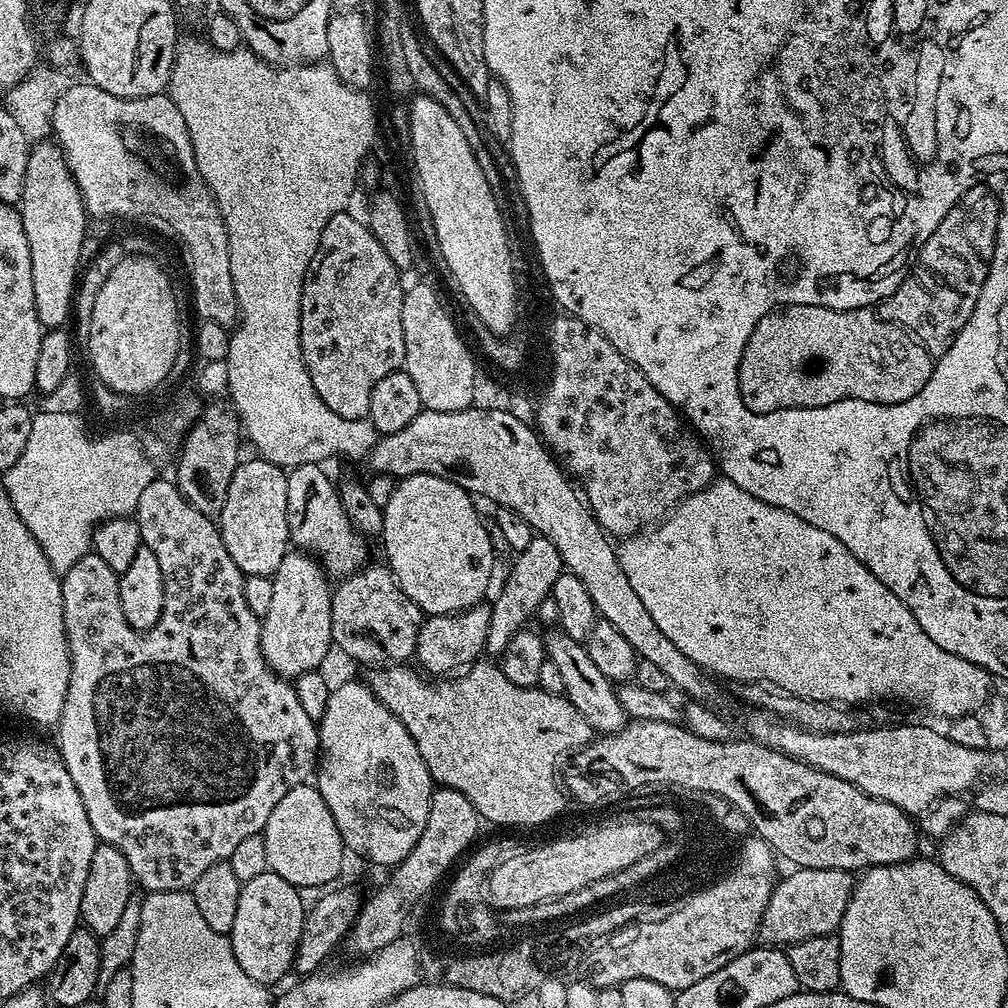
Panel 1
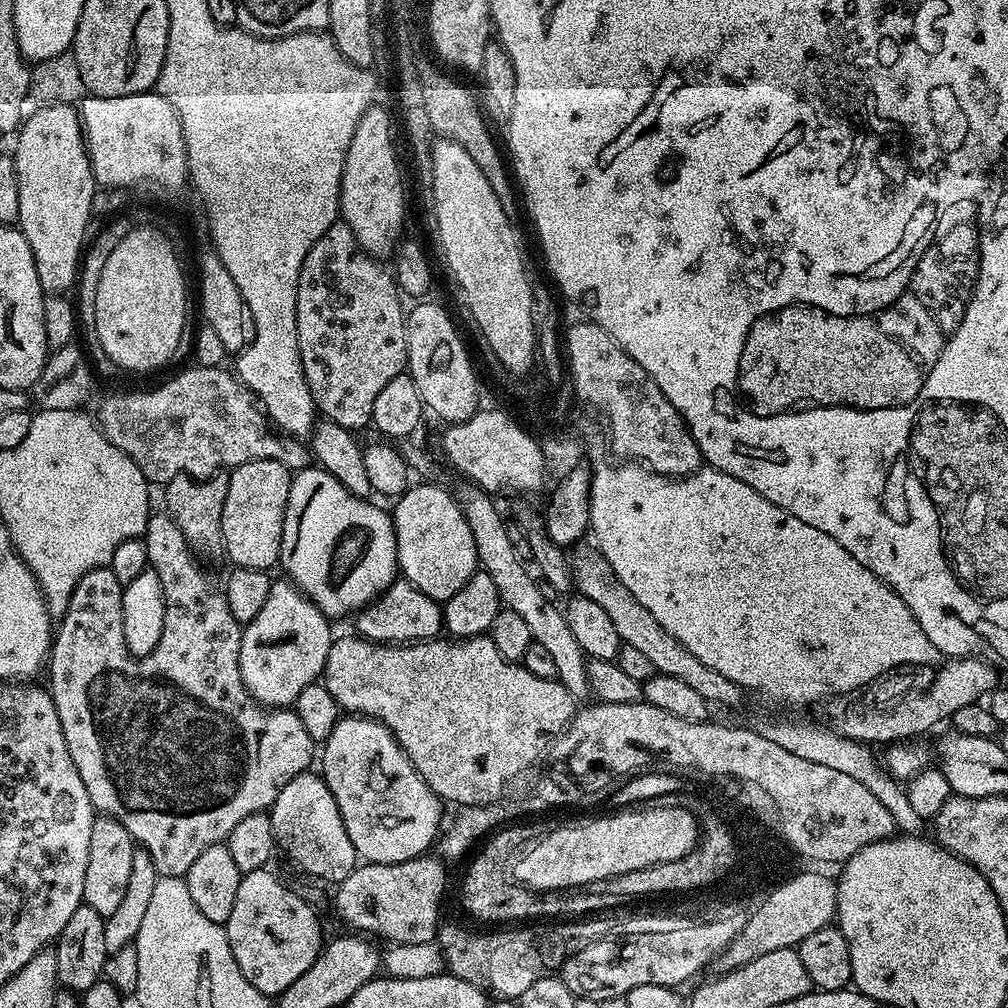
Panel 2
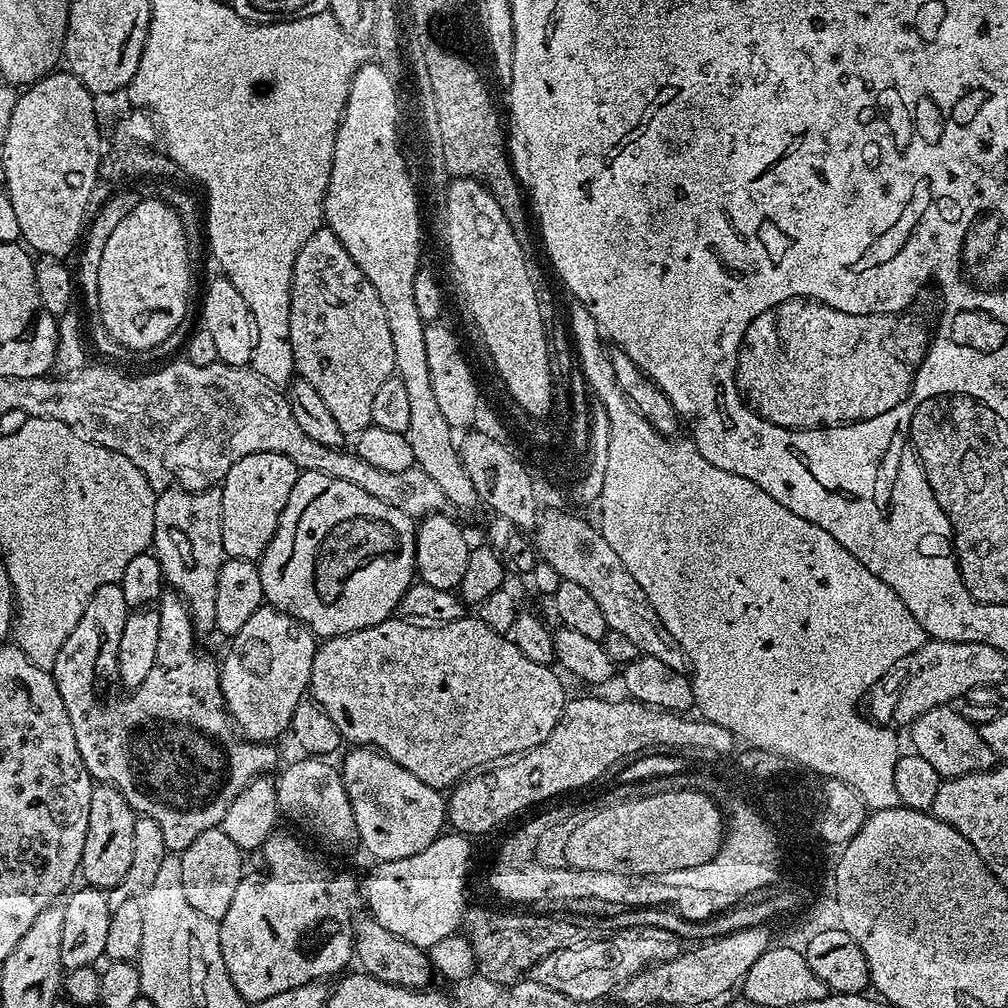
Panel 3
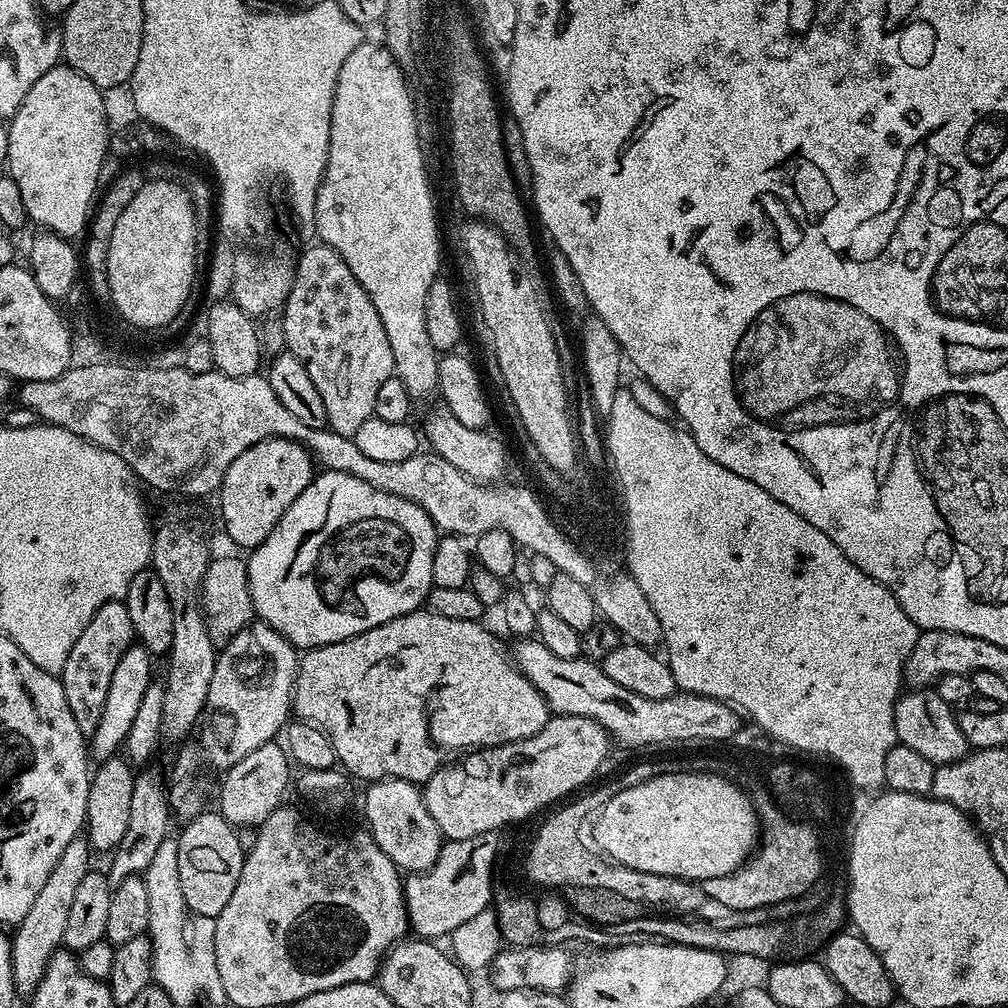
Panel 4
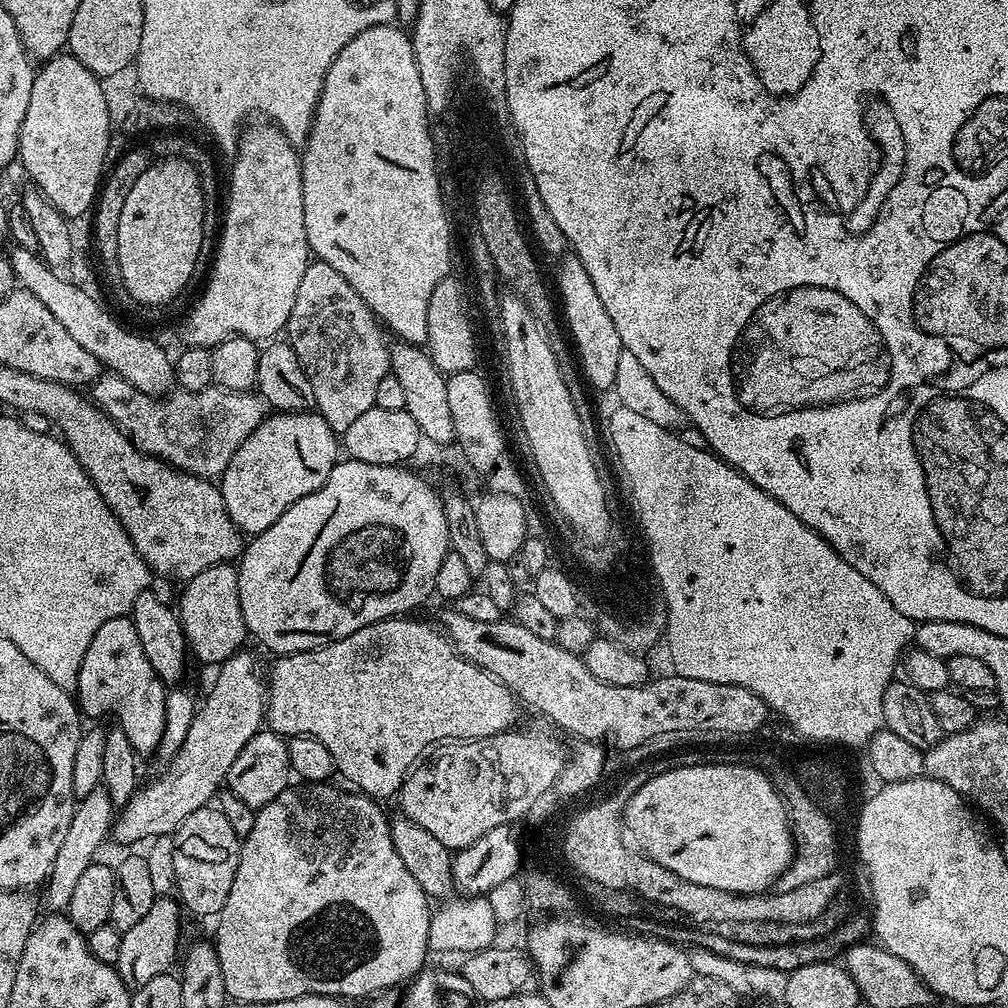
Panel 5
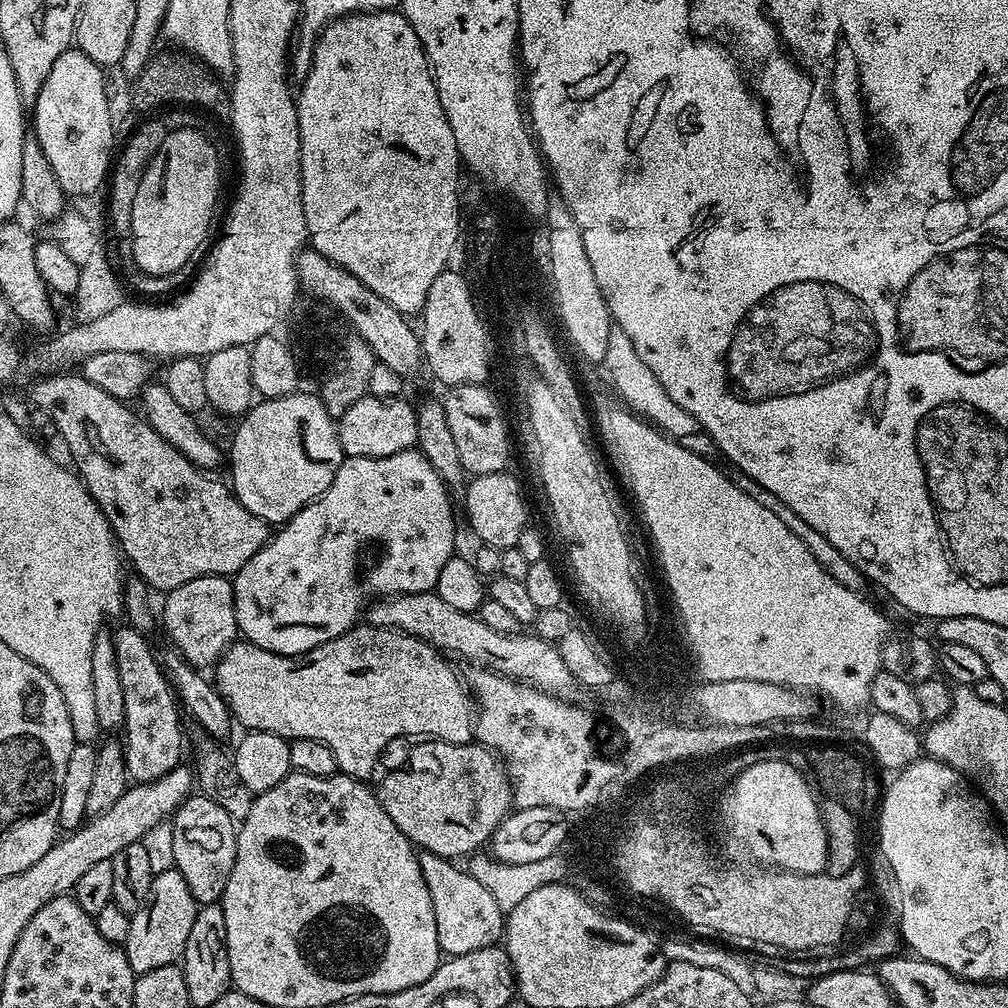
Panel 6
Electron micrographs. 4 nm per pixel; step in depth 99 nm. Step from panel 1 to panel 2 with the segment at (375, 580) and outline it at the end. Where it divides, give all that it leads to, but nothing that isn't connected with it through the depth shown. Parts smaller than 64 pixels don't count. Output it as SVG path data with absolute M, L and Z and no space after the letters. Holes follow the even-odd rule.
M403 578L393 580L383 594L355 613L355 620L355 635L362 636L365 640L373 640L376 644L407 644L435 640L441 635L444 626L441 605Z

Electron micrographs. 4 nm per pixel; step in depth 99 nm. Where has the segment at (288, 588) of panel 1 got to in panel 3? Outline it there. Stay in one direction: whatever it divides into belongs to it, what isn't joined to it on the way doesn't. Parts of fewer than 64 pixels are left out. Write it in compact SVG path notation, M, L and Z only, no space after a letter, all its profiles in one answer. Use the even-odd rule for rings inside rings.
M261 606L246 621L246 626L231 637L228 653L220 664L220 689L224 695L224 707L230 710L235 727L247 739L257 742L276 742L280 735L289 731L288 723L294 714L294 706L305 699L310 682L310 670L318 647L317 637L299 620L271 606Z

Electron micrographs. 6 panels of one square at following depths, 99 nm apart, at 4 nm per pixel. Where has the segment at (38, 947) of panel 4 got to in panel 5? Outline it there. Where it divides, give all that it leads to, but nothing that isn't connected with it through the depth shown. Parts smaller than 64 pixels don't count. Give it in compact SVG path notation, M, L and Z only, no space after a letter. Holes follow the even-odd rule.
M103 786L90 790L90 794L79 797L76 809L74 810L74 818L70 818L70 826L66 829L66 838L62 842L62 850L58 850L58 858L54 858L54 866L49 874L46 883L43 885L44 900L42 896L42 904L48 907L48 910L64 910L67 909L70 897L74 895L74 886L78 883L78 878L85 872L86 866L90 866L97 859L96 856L100 852L100 847L104 844L104 839L109 839L114 823L114 805L110 794Z

